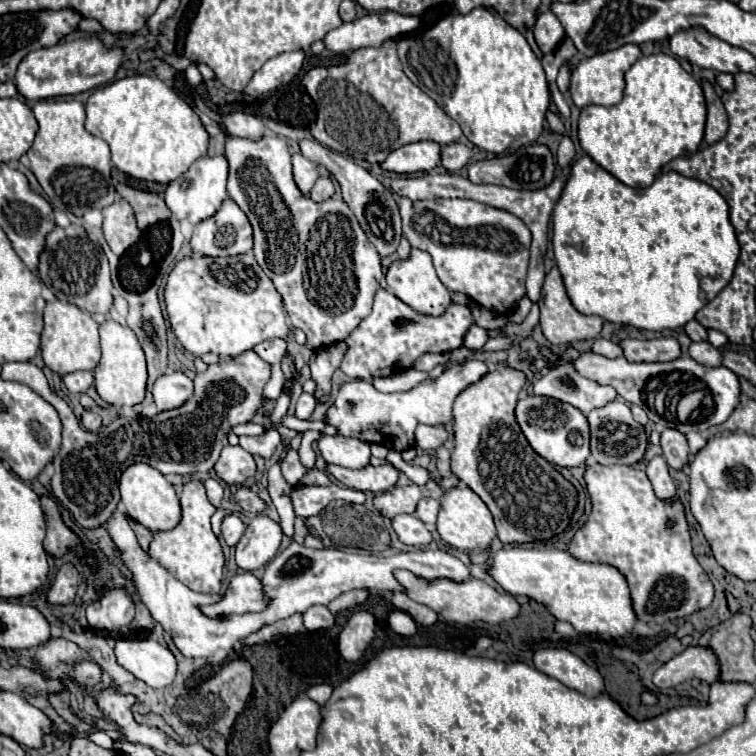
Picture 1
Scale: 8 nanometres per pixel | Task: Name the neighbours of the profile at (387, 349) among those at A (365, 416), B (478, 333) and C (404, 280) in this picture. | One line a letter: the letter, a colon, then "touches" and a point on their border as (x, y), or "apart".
A: touches (361, 379)
B: touches (465, 334)
C: touches (412, 307)

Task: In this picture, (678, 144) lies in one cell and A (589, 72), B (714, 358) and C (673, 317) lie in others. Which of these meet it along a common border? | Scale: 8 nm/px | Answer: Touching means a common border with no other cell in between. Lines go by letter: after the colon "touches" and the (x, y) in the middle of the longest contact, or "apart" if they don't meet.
A: touches (623, 89)
B: apart
C: touches (614, 175)

